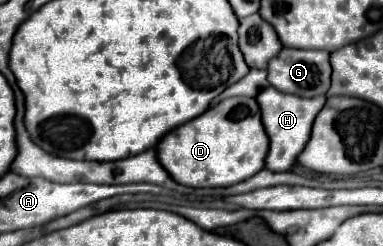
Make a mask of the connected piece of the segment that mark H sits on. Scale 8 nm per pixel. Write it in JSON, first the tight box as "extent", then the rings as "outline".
{"extent":[257,86,327,172],"outline":[[[267,86],[259,96],[257,102],[261,106],[261,120],[265,124],[267,136],[271,140],[269,144],[269,154],[267,154],[267,168],[271,168],[273,172],[283,172],[283,170],[291,170],[293,164],[297,162],[299,152],[303,152],[303,148],[307,146],[307,140],[311,138],[311,128],[315,122],[317,112],[323,110],[323,104],[327,102],[325,96],[315,96],[315,98],[299,98],[299,96],[291,96],[291,94],[283,94],[277,92],[275,88]]]}

